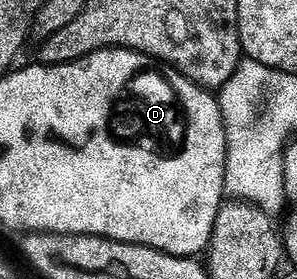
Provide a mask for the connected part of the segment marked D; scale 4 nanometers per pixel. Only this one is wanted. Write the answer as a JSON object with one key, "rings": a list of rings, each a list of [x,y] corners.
{"rings":[[[143,55],[138,70],[115,97],[105,129],[106,137],[118,148],[137,149],[137,152],[143,152],[154,160],[181,161],[185,150],[187,106],[178,74],[166,71],[152,57]]]}

